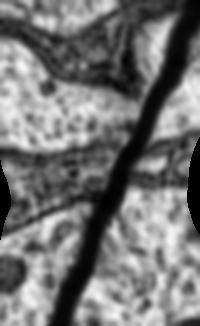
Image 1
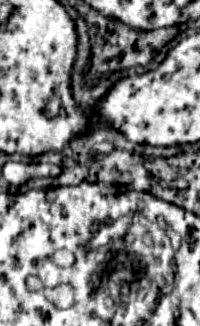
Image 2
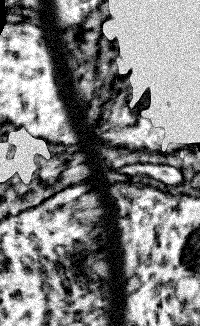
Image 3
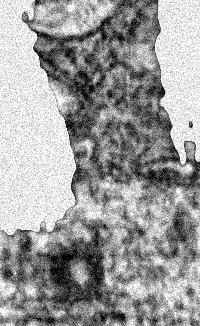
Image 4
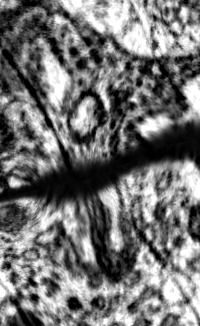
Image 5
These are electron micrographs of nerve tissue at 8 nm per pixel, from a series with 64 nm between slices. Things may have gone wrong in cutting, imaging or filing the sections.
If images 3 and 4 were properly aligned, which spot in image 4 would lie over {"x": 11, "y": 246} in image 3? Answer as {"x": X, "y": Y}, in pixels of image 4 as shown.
{"x": 0, "y": 244}

